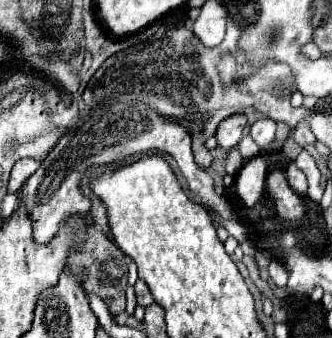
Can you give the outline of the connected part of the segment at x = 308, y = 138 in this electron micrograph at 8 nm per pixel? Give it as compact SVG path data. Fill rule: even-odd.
M297 125L295 127L295 143L305 147L305 145L315 145L315 137L307 125Z

